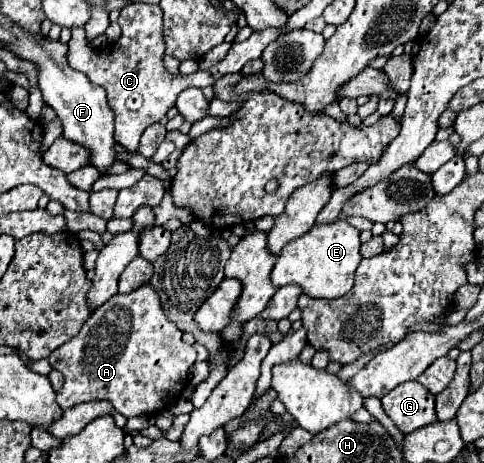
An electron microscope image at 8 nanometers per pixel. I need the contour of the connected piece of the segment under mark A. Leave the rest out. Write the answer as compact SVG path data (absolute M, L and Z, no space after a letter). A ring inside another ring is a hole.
M144 283L142 287L138 287L138 291L126 295L118 293L102 307L98 307L94 315L88 317L88 323L82 325L78 335L54 349L48 361L66 377L62 391L58 393L58 405L62 409L70 409L80 401L106 399L112 402L118 412L130 418L136 415L156 415L166 405L170 407L176 401L176 395L180 395L180 391L184 389L190 367L196 361L196 351L192 345L182 341L182 331L166 319L158 293L148 283Z

